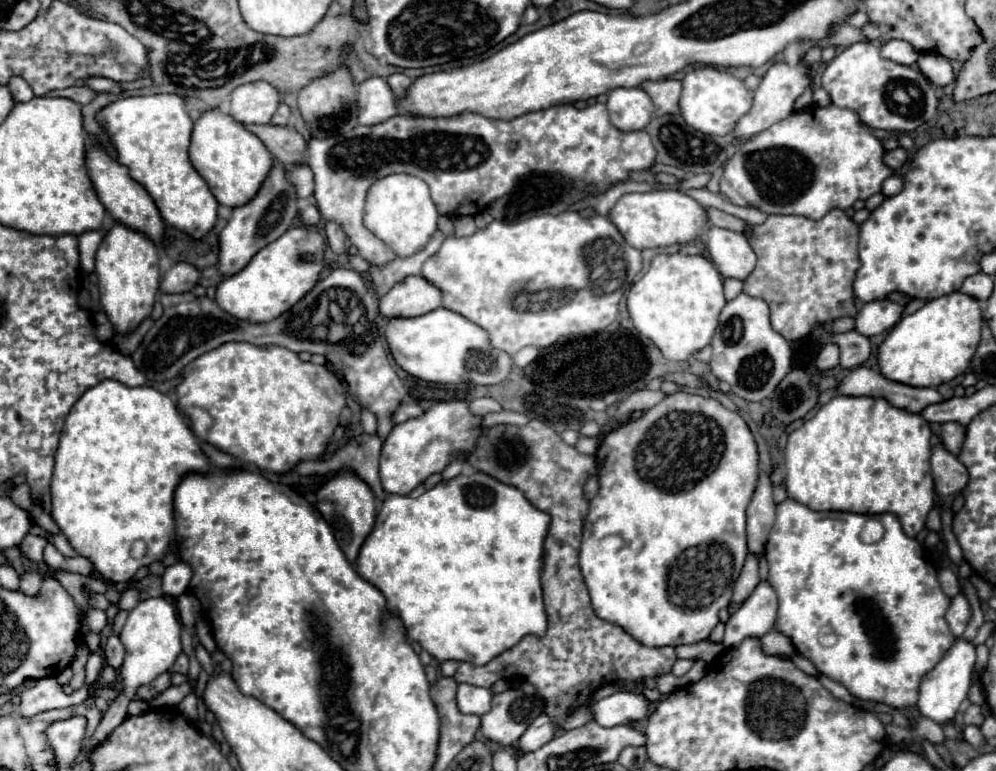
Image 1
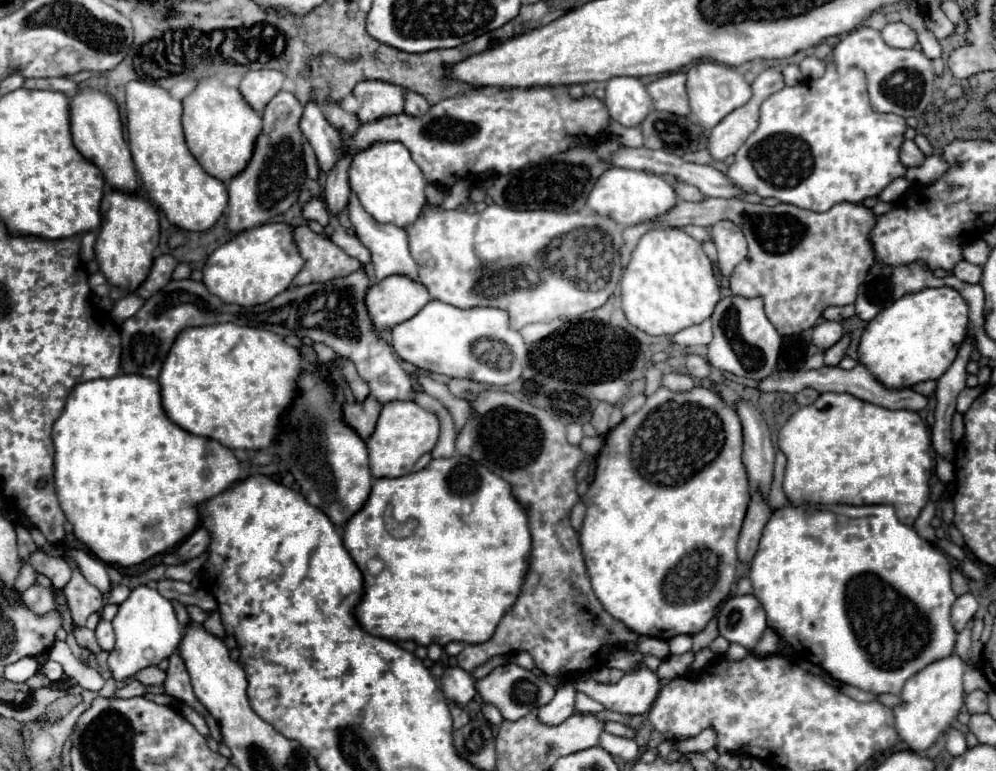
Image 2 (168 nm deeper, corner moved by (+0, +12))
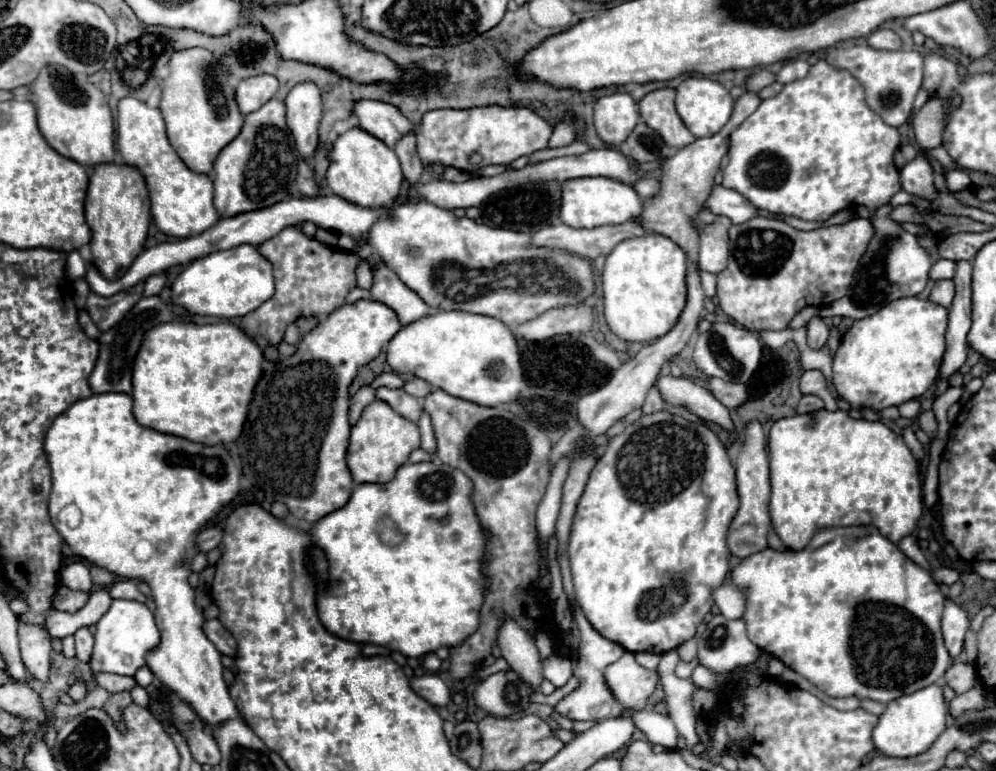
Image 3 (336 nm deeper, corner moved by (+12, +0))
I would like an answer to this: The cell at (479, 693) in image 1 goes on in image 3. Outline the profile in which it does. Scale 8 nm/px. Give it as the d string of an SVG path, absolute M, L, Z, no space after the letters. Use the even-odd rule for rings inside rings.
M428 673L428 675L422 675L422 677L412 677L410 685L412 685L416 695L420 695L424 701L428 701L434 707L446 707L452 699L450 689L440 675Z

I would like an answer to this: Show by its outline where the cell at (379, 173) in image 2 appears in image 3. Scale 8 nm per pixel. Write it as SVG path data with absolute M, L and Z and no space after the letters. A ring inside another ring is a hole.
M354 127L334 141L330 161L332 163L326 173L326 185L332 193L366 209L384 209L388 217L394 213L404 177L400 161L390 147L386 147L374 135Z

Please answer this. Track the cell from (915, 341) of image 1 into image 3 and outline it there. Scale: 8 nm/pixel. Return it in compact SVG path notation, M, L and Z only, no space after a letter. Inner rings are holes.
M918 297L896 299L886 307L882 307L882 311L874 313L870 319L860 319L840 339L840 347L832 363L834 385L838 395L844 397L854 409L868 407L872 411L882 411L892 405L898 407L910 399L920 397L936 383L944 355L946 329L948 329L948 311L928 299L918 299Z

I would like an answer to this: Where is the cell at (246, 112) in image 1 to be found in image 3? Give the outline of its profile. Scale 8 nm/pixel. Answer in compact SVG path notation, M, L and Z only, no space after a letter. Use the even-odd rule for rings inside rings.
M258 75L244 79L236 87L236 103L242 115L248 115L250 111L256 111L262 107L262 103L270 101L278 91L278 79L272 75Z

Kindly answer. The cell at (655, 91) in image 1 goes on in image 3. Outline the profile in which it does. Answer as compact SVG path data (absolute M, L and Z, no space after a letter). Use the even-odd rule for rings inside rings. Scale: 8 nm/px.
M670 87L650 91L638 101L640 117L648 127L652 127L660 137L672 147L684 147L696 137L686 129L674 107L676 91Z

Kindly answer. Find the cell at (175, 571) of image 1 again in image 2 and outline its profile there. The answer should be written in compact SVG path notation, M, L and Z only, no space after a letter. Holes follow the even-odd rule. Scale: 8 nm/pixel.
M198 527L180 547L178 547L178 557L182 561L190 561L194 557L198 557L200 553L204 553L210 545L210 531L206 531L204 527Z

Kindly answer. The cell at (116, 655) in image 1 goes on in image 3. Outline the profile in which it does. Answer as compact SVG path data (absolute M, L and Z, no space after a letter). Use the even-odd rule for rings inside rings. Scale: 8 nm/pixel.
M82 627L82 629L78 629L78 631L74 633L74 637L76 637L76 657L78 657L80 661L88 663L90 657L92 657L94 635L92 635L86 627Z

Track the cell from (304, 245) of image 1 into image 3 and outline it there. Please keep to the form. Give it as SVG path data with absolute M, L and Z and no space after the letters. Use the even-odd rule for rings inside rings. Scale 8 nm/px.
M244 243L226 251L214 251L202 259L194 259L172 283L172 301L194 315L204 317L244 317L256 311L274 295L272 263L256 245Z

